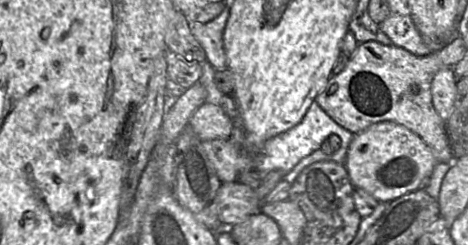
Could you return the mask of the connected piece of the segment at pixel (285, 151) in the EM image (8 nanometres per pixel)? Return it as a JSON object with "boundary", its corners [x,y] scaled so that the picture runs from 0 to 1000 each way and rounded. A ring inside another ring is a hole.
{"boundary":[[[438,245],[429,257],[432,306],[423,339],[440,363],[442,396],[438,416],[470,433],[491,478],[498,502],[496,547],[491,563],[506,580],[521,616],[534,633],[543,661],[543,690],[556,706],[575,706],[577,698],[598,698],[607,710],[620,702],[647,645],[660,637],[671,616],[686,604],[688,584],[709,547],[718,547],[729,567],[726,604],[712,629],[705,629],[705,657],[737,669],[744,600],[756,563],[756,547],[735,527],[712,494],[671,408],[660,433],[645,490],[618,531],[590,551],[564,584],[541,580],[519,514],[517,478],[500,392],[483,388],[466,367],[457,339],[462,286]]]}

